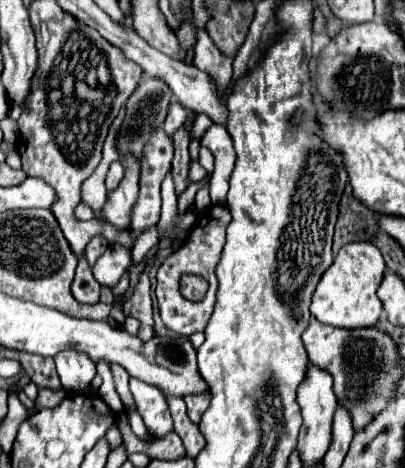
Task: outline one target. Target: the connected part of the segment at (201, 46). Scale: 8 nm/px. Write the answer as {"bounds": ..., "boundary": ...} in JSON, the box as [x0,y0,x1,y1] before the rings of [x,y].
{"bounds":[193,31,231,89],"boundary":[[[197,31],[197,45],[193,49],[193,65],[209,73],[217,81],[217,85],[221,85],[221,89],[225,89],[225,85],[231,79],[231,59],[225,57],[215,47],[213,39],[203,31],[201,33]]]}

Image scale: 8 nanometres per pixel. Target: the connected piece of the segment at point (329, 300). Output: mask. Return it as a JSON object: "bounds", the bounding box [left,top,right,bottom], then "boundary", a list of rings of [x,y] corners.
{"bounds":[311,243,385,329],"boundary":[[[353,243],[339,249],[333,265],[323,273],[311,303],[311,315],[325,325],[357,329],[373,327],[381,315],[381,301],[377,297],[377,287],[383,279],[385,261],[381,251],[373,243]]]}

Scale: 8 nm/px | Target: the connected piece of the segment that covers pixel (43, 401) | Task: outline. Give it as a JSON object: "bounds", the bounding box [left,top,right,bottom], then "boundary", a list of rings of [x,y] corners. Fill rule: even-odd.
{"bounds":[29,387,68,417],"boundary":[[[61,387],[56,390],[50,388],[42,388],[39,390],[38,396],[35,400],[35,409],[29,409],[29,417],[34,415],[37,411],[44,408],[54,408],[57,406],[64,398],[66,398],[68,393]]]}

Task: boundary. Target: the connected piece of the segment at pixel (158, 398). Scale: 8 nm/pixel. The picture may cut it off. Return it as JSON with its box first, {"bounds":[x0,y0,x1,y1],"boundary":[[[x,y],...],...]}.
{"bounds":[129,377,173,439],"boundary":[[[130,377],[129,389],[137,403],[137,411],[145,421],[147,431],[151,437],[161,439],[173,431],[173,419],[165,405],[163,393],[153,385],[149,385],[137,378]]]}

